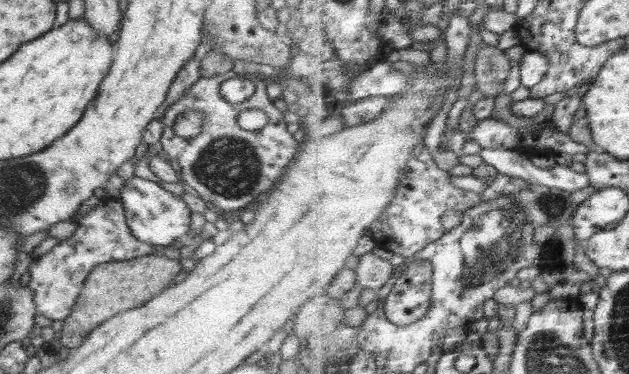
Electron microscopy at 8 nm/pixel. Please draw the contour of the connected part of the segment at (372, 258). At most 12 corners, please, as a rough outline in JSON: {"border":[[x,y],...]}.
{"border":[[373,251],[356,269],[359,288],[381,292],[395,268]]}

